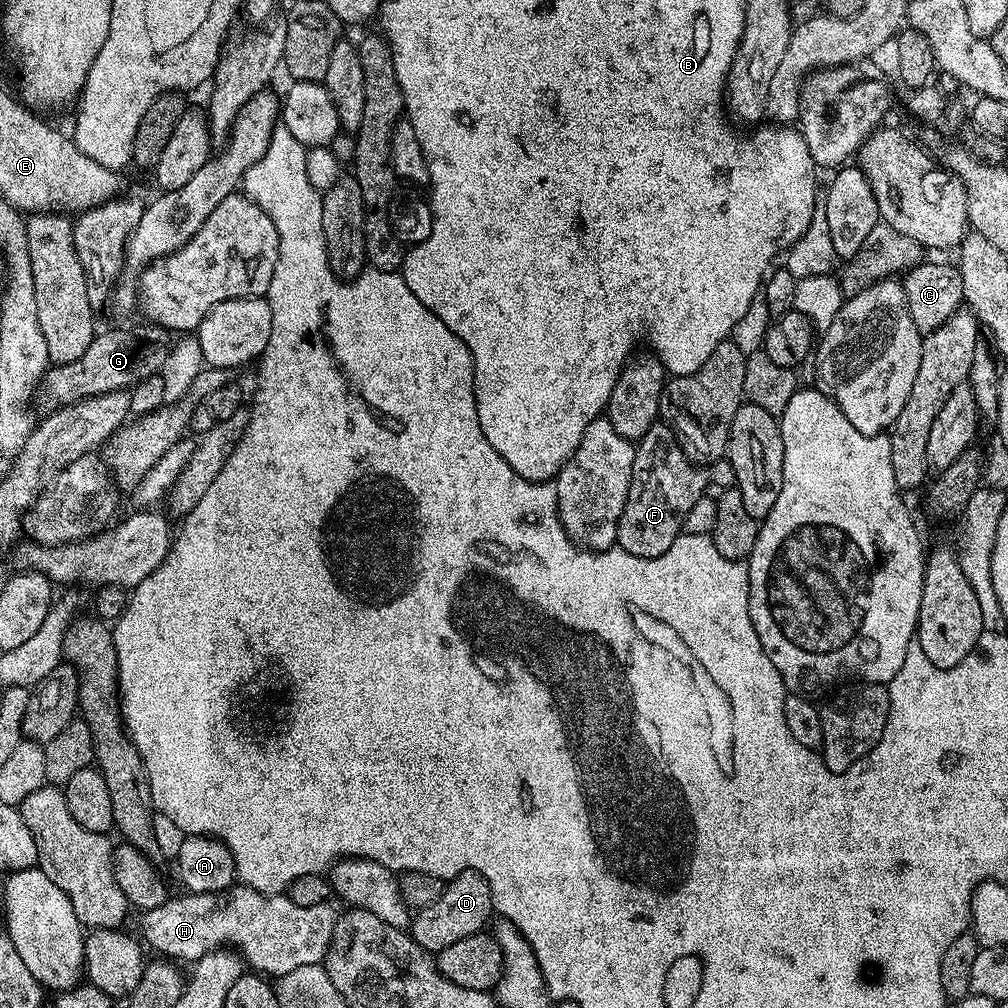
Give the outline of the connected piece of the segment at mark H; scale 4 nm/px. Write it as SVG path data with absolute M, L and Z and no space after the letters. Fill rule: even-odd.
M233 886L225 892L183 895L141 915L144 917L140 920L139 935L161 957L194 962L215 948L229 948L243 956L249 969L268 978L281 978L300 966L319 964L328 955L338 919L335 903L294 906L287 895L267 896L243 886Z

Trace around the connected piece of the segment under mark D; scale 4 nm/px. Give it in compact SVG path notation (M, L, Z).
M468 868L445 883L442 898L438 898L438 902L419 909L411 917L410 935L418 942L418 946L435 954L446 950L446 946L454 946L454 942L461 938L470 938L470 934L485 931L491 916L494 916L494 905L490 886L481 872Z

